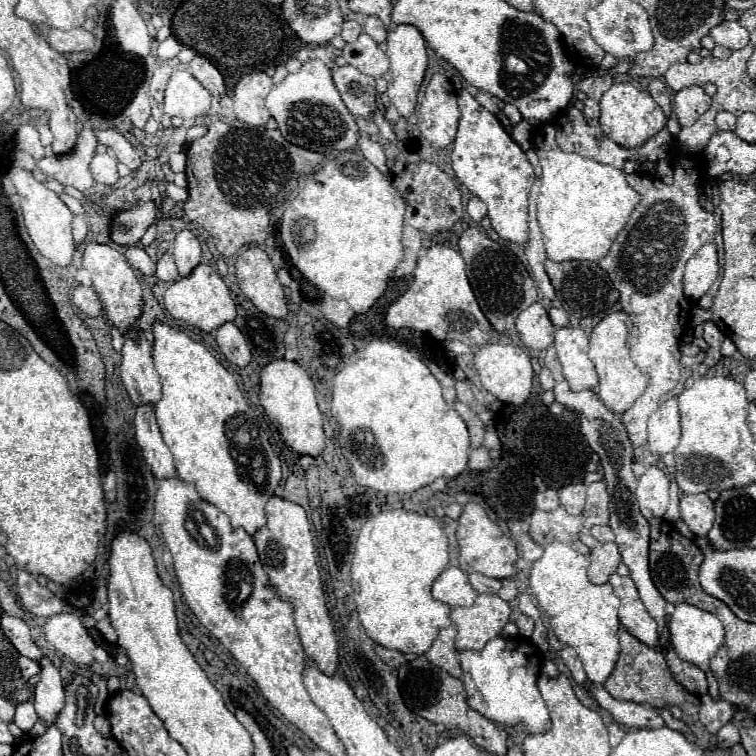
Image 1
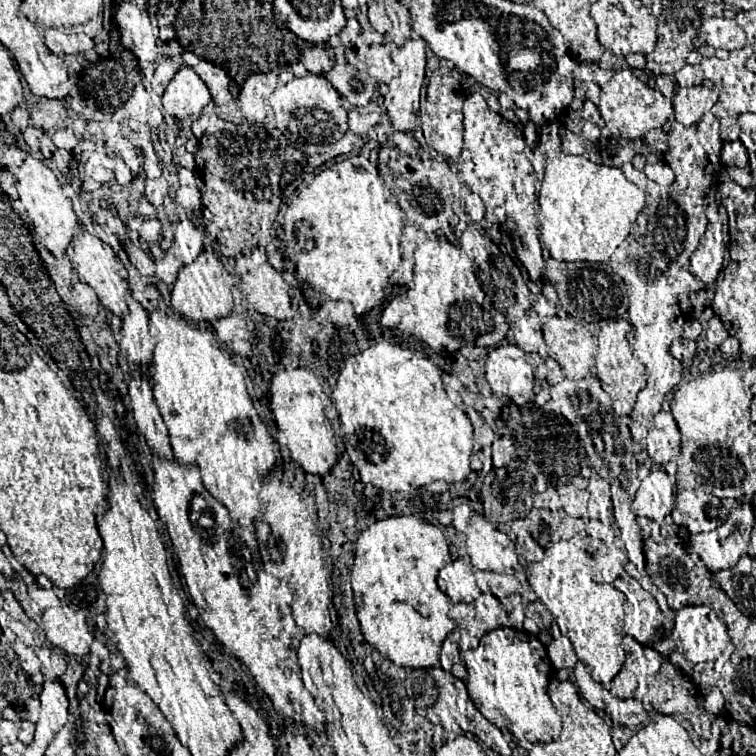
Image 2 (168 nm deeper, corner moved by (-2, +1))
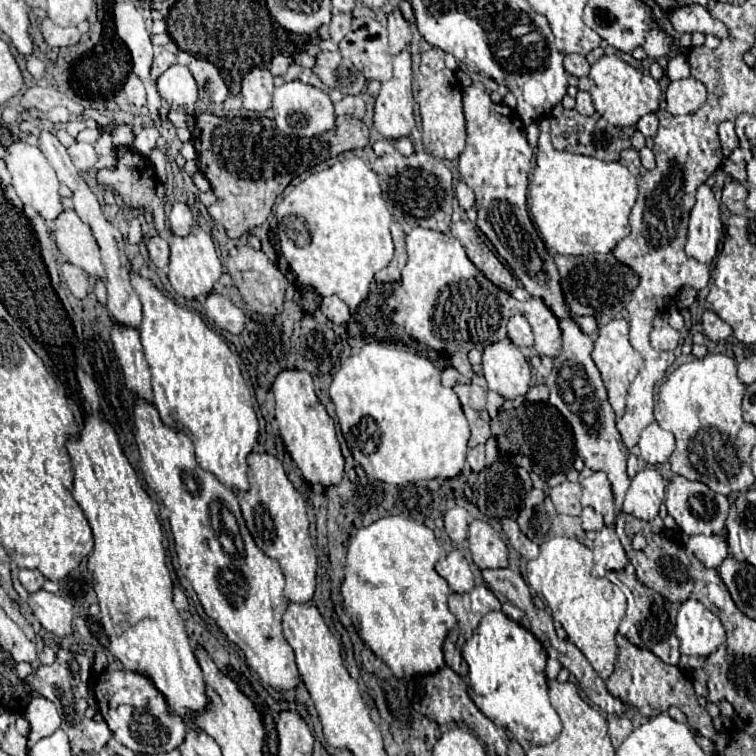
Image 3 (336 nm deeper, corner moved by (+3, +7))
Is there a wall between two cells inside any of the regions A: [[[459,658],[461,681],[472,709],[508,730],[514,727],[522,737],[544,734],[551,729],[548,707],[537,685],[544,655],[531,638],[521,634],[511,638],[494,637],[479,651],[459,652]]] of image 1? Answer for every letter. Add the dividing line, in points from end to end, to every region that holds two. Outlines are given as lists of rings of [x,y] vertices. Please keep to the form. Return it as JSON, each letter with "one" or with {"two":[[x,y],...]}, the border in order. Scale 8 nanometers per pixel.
{"A":"one"}

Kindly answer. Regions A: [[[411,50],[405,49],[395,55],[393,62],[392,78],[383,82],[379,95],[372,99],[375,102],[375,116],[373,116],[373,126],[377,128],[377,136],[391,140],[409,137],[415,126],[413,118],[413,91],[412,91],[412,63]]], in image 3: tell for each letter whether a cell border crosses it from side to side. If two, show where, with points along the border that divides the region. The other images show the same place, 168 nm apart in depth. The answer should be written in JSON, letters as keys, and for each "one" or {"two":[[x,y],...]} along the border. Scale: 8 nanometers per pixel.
{"A":"one"}

